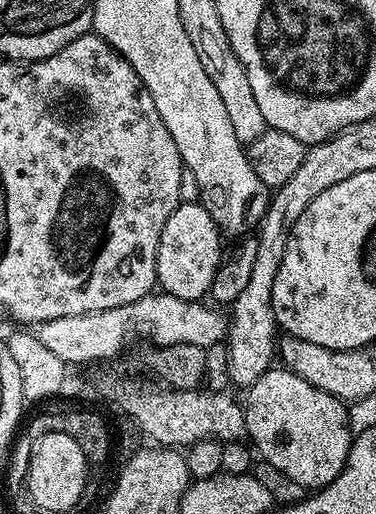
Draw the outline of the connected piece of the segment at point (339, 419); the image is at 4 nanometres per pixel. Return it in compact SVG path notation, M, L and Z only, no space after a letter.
M286 368L266 370L246 394L247 402L242 407L247 433L250 441L255 441L262 461L273 464L289 480L297 480L311 492L337 480L353 441L349 410L342 400L321 392L321 388Z

